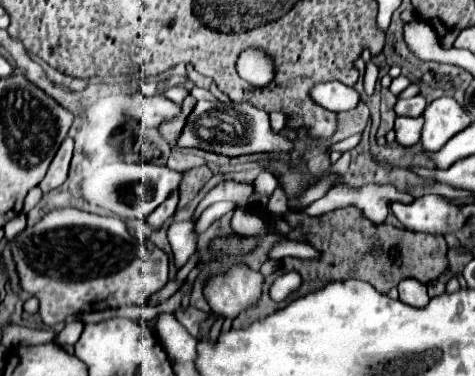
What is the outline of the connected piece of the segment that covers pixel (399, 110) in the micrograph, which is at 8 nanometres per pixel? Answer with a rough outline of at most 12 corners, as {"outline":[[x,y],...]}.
{"outline":[[424,96],[400,98],[396,116],[420,116],[426,108]]}

